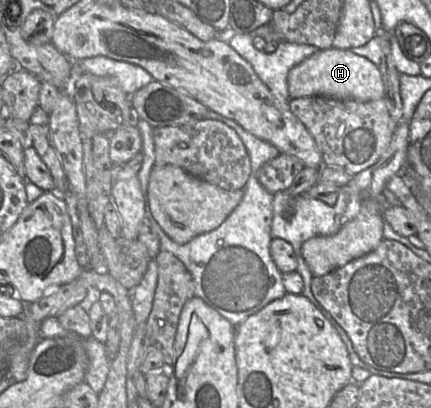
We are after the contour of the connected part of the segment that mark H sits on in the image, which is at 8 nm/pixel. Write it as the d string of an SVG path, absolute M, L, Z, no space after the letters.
M334 47L317 50L292 67L287 76L287 86L290 98L325 96L367 102L382 99L384 96L384 84L377 65L350 50Z

